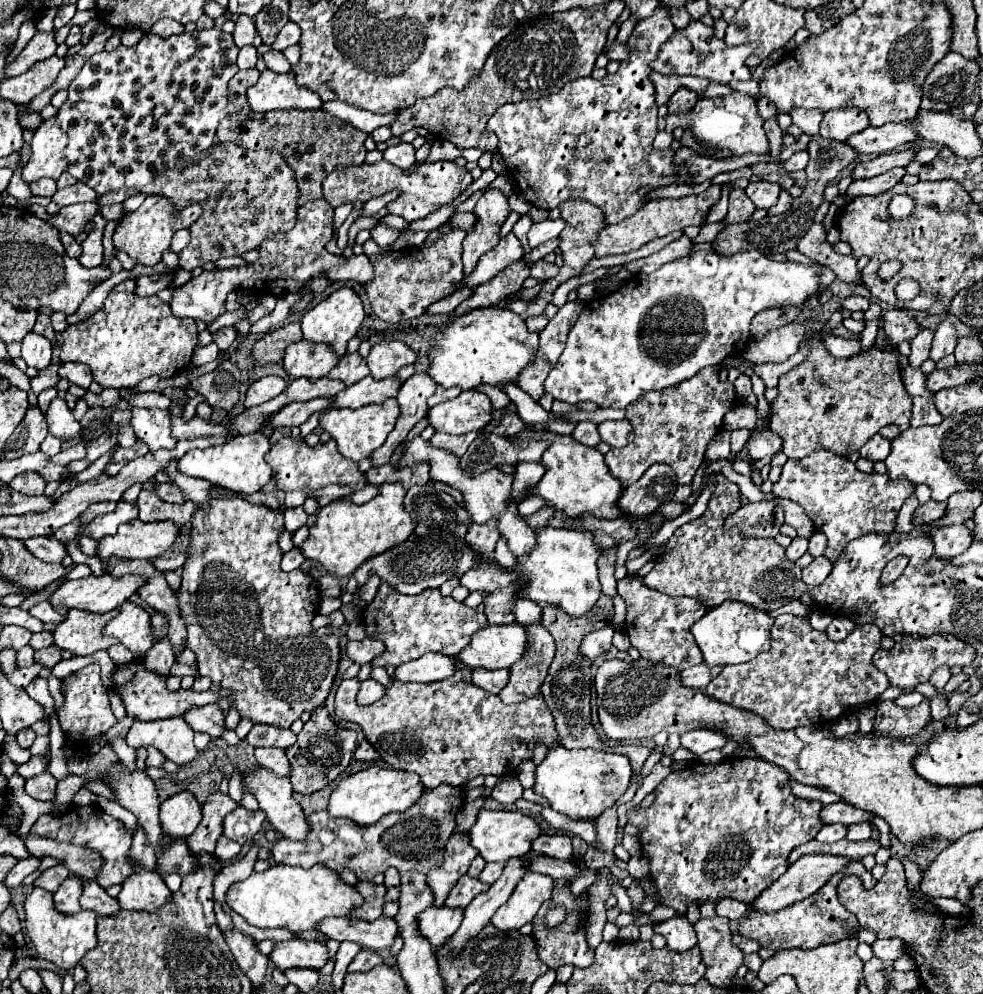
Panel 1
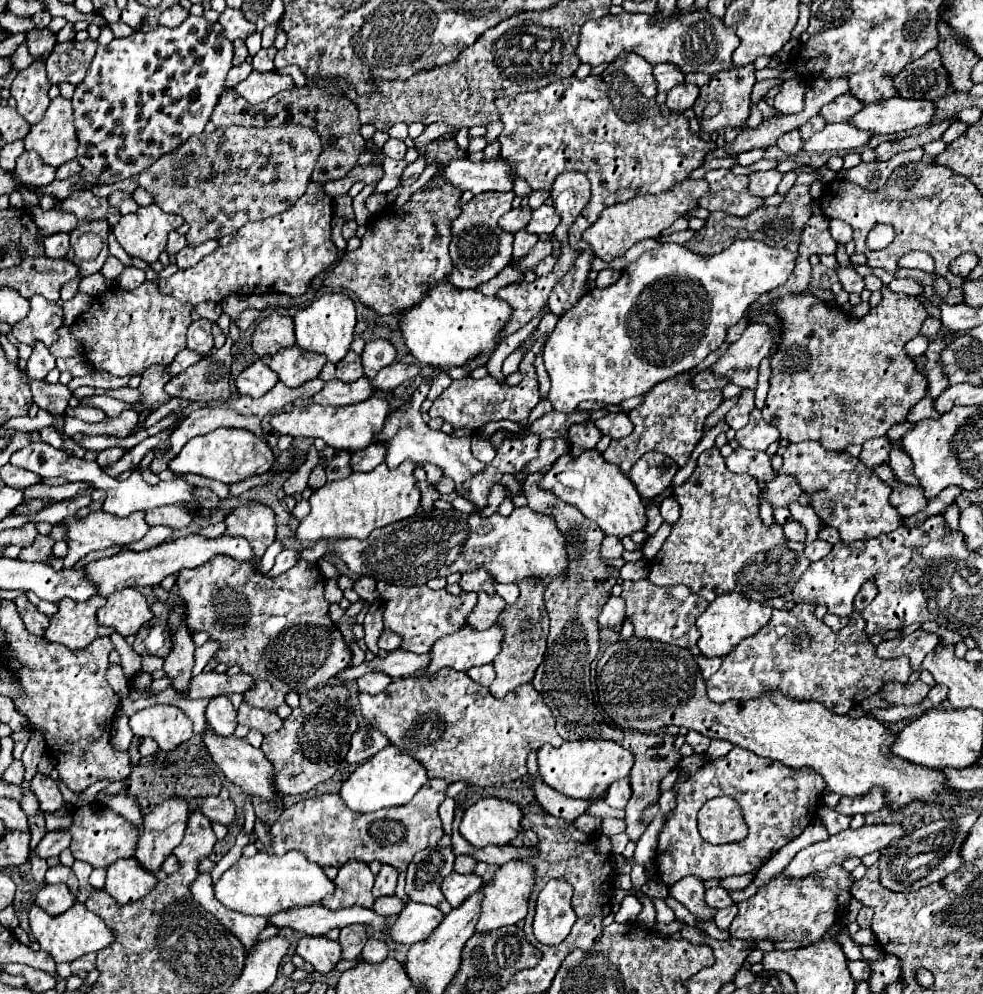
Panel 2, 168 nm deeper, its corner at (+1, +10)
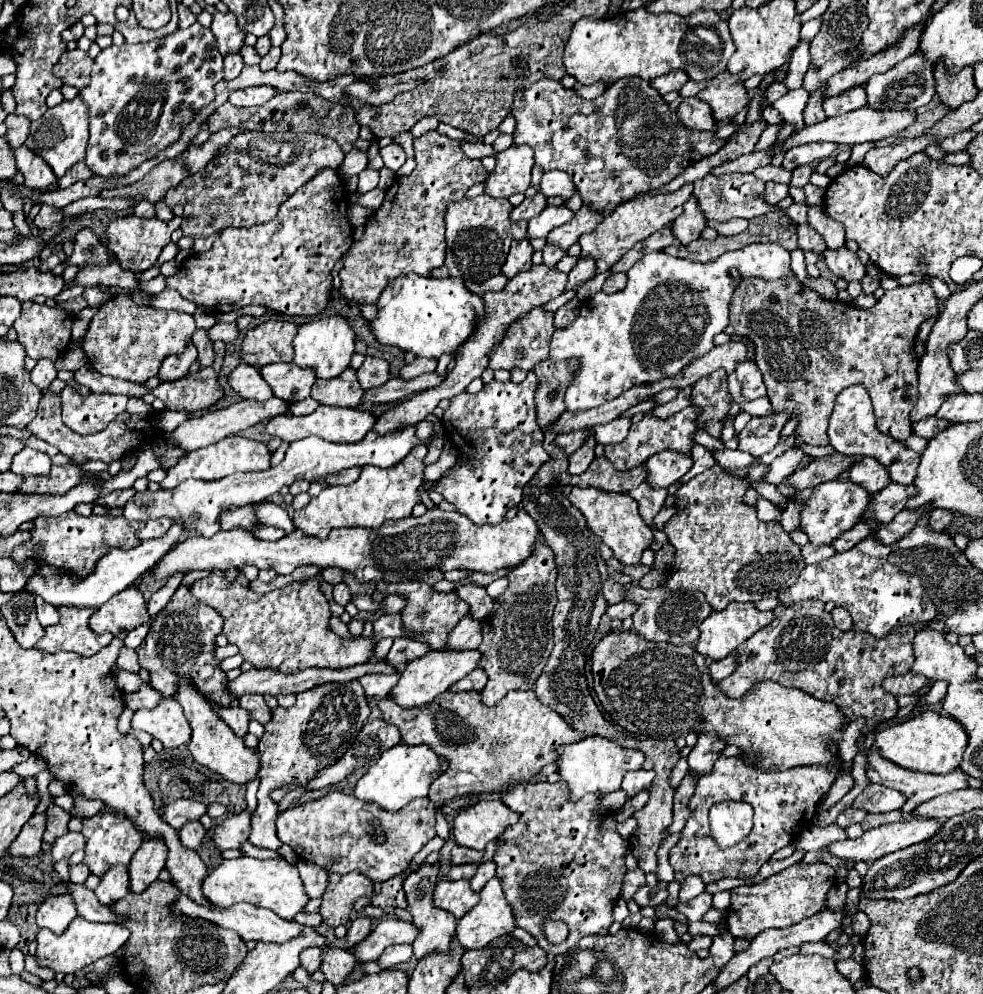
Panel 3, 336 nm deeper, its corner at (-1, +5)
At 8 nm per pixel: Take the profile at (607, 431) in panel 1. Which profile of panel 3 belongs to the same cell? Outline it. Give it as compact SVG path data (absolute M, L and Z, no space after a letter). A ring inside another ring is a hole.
M620 416L608 424L600 424L600 426L594 426L594 438L596 442L600 444L616 444L616 442L622 442L626 438L630 430L630 418L626 416Z

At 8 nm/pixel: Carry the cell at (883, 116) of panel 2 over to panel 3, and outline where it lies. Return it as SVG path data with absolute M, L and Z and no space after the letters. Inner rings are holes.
M868 106L860 108L860 110L854 110L854 112L846 112L846 114L840 114L840 116L834 116L834 118L826 118L818 124L812 124L812 126L804 126L802 130L790 134L780 150L782 152L788 152L790 148L796 148L796 146L802 146L802 144L810 144L810 142L834 142L834 144L844 144L844 146L854 146L858 142L868 142L868 140L882 140L886 136L892 136L900 130L904 130L906 126L910 126L914 122L916 114L914 112L908 112L908 110L900 110L900 112L876 112L876 110L870 110Z

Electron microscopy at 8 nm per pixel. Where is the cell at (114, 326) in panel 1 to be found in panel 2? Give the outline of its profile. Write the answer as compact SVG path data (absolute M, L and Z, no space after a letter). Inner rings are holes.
M146 281L138 289L132 289L132 291L126 291L126 289L120 289L114 285L112 289L108 289L108 293L102 293L100 297L92 299L90 309L86 313L82 313L70 325L70 333L82 343L84 355L96 371L106 371L116 377L136 375L136 373L142 373L144 369L148 369L150 365L170 365L172 359L176 357L176 353L186 347L186 329L192 323L190 311L192 311L190 305L172 301L172 297L164 297L158 291L156 283Z

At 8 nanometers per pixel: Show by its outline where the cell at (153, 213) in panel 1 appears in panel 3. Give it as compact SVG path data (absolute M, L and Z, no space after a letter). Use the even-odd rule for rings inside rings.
M120 216L114 218L106 230L108 234L108 250L114 254L114 258L118 260L122 270L140 274L148 268L154 266L158 254L162 252L162 248L170 242L170 234L180 228L182 218L174 218L170 222L162 222L158 218L138 218L138 216Z

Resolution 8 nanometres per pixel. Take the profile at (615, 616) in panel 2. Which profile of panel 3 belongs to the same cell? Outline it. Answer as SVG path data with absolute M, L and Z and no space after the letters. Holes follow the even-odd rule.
M622 600L622 602L614 604L614 606L608 606L608 616L610 616L610 618L620 618L620 620L624 620L624 618L632 616L636 610L638 610L638 604L634 604L634 602L630 602L630 600Z

